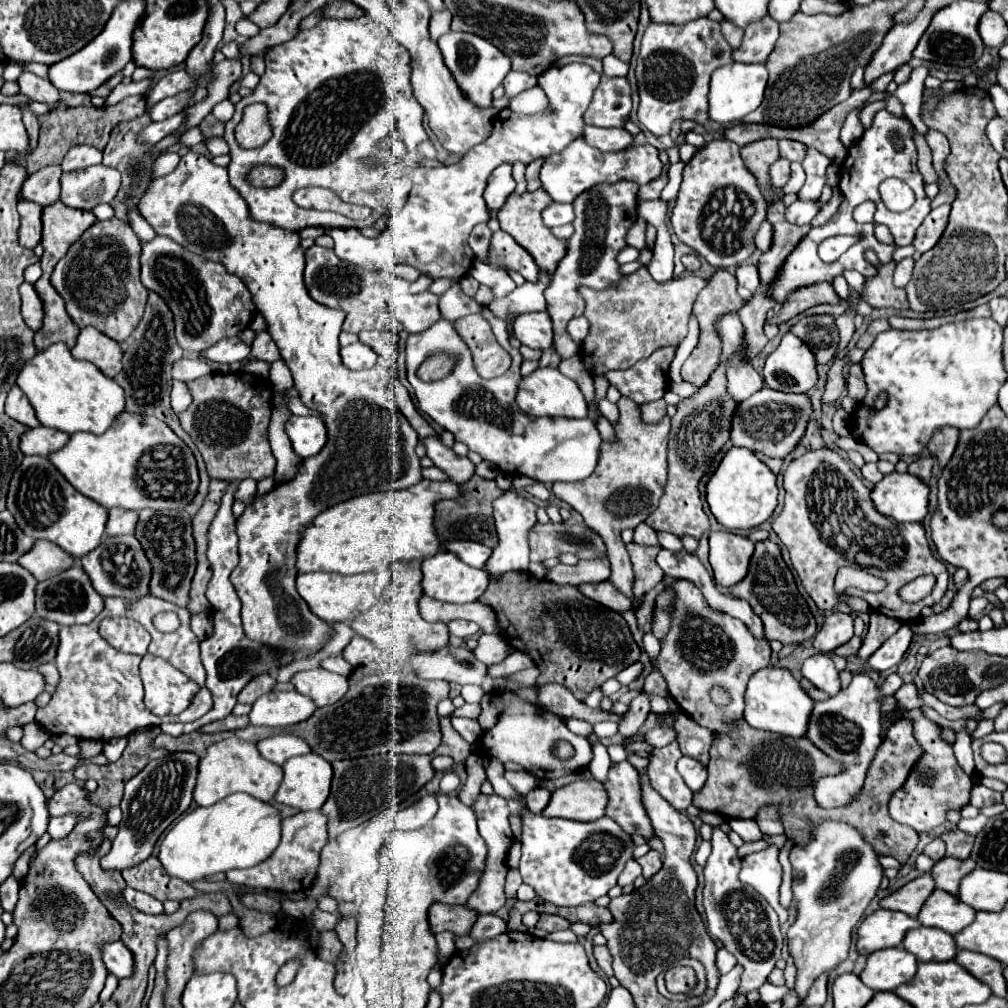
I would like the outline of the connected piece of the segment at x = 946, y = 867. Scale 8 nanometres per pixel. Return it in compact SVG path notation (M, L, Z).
M942 858L932 868L932 878L940 890L946 890L950 894L958 894L960 880L974 868L976 864L972 860L956 860L956 858Z

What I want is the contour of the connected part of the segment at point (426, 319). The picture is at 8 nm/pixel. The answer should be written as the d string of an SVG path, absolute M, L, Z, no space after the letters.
M420 292L414 296L404 294L394 302L392 316L404 326L404 330L408 330L410 334L418 334L442 318L436 302L438 296L430 292Z

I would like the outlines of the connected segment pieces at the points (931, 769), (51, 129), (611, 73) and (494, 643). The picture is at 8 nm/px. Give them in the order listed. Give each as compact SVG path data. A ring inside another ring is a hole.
M898 708L898 718L910 720L914 724L914 738L916 738L918 746L922 748L922 756L910 770L904 786L894 792L894 796L890 800L890 816L896 822L912 826L916 832L926 832L926 830L932 830L932 828L944 824L946 814L950 810L962 810L968 804L972 780L958 766L952 744L940 736L942 728L936 722L932 722L920 708L916 708L916 710Z
M130 96L124 98L122 102L114 104L114 106L76 106L76 108L58 108L48 112L46 116L38 118L40 124L40 140L36 150L33 150L24 158L16 158L15 162L24 164L28 176L37 170L40 166L48 166L48 164L60 164L62 158L66 156L66 152L76 146L76 144L90 144L96 146L98 150L104 150L110 138L112 128L116 128L120 122L128 122L132 118L138 118L146 112L146 98L144 96ZM33 168L33 169L32 169Z
M613 54L602 59L603 74L607 77L626 77L629 71L629 64L623 62Z
M482 634L474 654L484 664L498 664L508 656L508 642L504 642L500 634Z

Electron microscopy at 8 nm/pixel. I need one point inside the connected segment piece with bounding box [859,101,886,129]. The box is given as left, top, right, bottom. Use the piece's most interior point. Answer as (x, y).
(866, 115)

